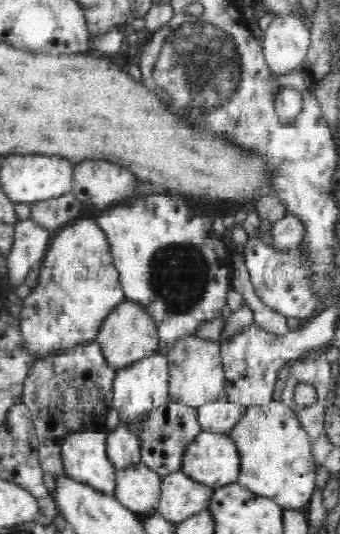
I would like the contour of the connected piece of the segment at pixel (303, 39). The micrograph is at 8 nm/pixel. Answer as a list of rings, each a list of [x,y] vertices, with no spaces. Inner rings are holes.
[[[277,16],[265,30],[262,51],[272,72],[286,74],[306,59],[310,30],[298,16]]]

